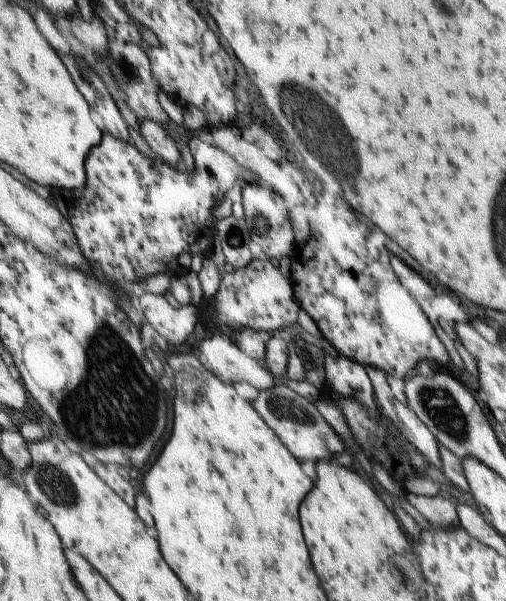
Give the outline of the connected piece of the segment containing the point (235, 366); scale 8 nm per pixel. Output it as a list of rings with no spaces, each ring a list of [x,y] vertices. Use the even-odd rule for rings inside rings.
[[[214,332],[213,336],[211,338],[208,338],[206,340],[204,340],[200,346],[197,345],[197,340],[196,340],[196,345],[195,345],[195,350],[196,352],[198,352],[197,355],[200,355],[200,360],[204,361],[204,364],[208,365],[208,368],[212,369],[212,372],[215,372],[216,374],[220,375],[221,377],[223,377],[224,380],[230,380],[230,382],[249,382],[252,386],[255,386],[259,391],[261,391],[262,389],[269,389],[270,387],[274,386],[274,384],[276,383],[276,378],[275,376],[265,367],[265,364],[262,362],[258,362],[257,360],[254,360],[253,358],[250,358],[250,356],[248,356],[247,354],[244,354],[244,352],[242,352],[240,349],[237,348],[236,345],[233,344],[233,342],[226,336],[220,334],[220,332]]]

